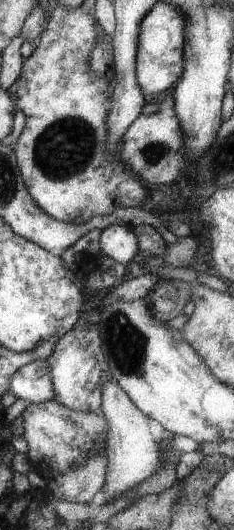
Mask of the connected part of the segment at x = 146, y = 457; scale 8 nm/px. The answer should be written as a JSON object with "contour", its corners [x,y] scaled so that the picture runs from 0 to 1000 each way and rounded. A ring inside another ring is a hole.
{"contour":[[[487,715],[457,717],[440,726],[427,775],[462,792],[462,817],[449,825],[457,891],[432,925],[487,945],[697,881],[697,851],[641,815],[641,789],[577,766]]]}

